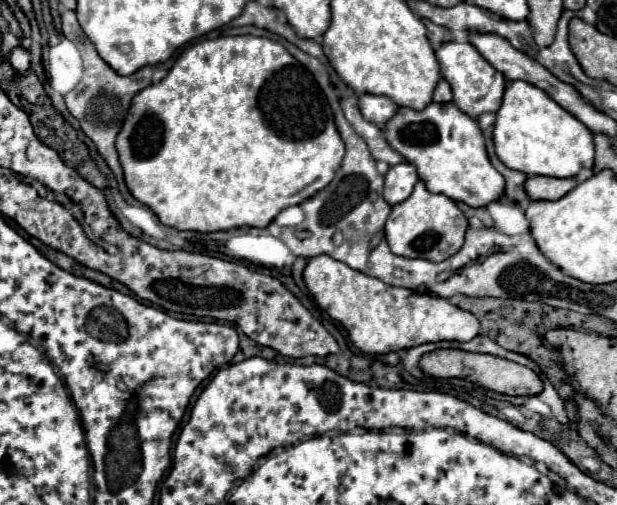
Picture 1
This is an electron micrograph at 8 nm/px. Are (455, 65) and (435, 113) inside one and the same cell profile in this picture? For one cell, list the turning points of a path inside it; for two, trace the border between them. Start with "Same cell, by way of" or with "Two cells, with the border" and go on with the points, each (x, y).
Two cells, with the border (453, 101), (454, 104), (456, 104), (456, 106), (460, 108), (460, 110), (464, 111), (464, 114), (468, 114), (470, 118), (476, 119)

